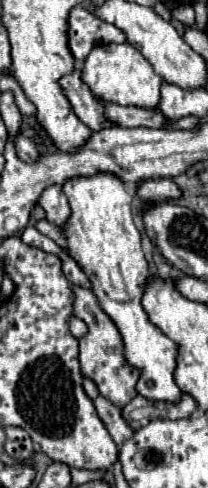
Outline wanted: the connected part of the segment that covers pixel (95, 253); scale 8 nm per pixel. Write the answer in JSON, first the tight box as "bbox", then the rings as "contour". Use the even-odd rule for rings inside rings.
{"bbox":[36,174,182,404],"contour":[[[114,174],[72,178],[64,184],[64,194],[68,196],[68,204],[72,208],[66,224],[58,226],[50,224],[48,220],[40,220],[36,228],[66,250],[92,282],[92,292],[96,294],[100,308],[110,316],[122,336],[126,362],[140,370],[136,392],[146,396],[150,402],[176,404],[182,398],[182,392],[174,380],[174,368],[178,366],[178,344],[174,344],[174,340],[170,340],[158,326],[154,326],[142,308],[142,296],[152,270],[142,252],[142,234],[134,224],[134,196]]]}

